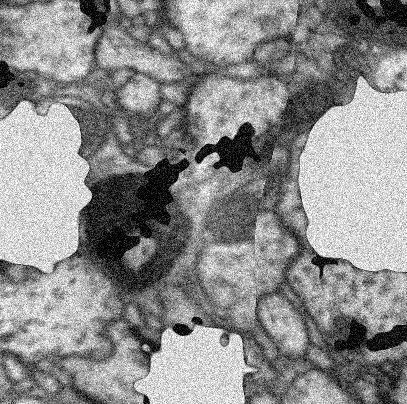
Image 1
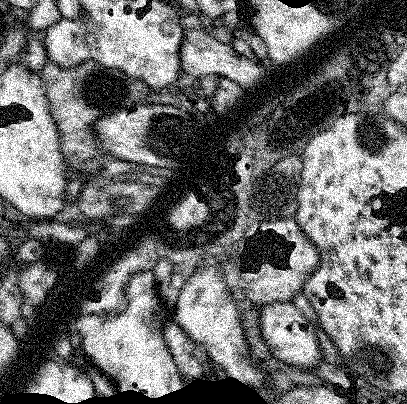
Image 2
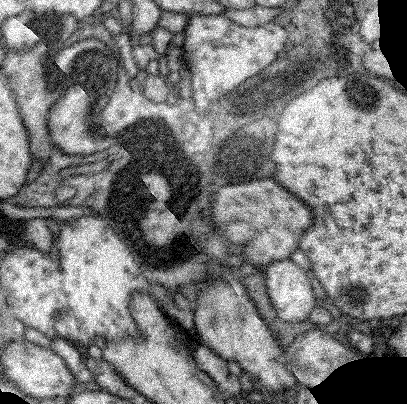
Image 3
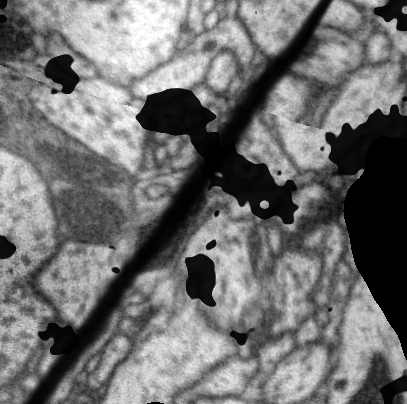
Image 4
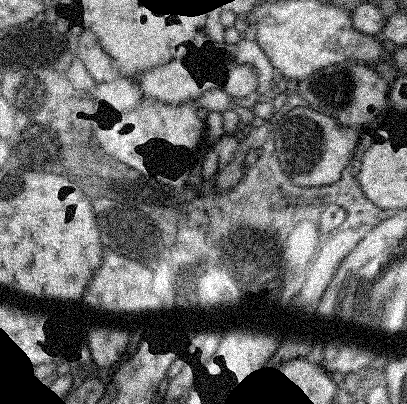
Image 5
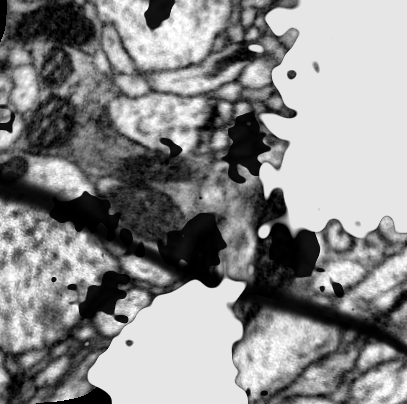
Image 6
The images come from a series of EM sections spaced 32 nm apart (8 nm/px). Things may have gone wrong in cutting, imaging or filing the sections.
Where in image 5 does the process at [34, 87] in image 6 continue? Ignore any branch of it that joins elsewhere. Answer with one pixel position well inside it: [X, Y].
[0, 120]

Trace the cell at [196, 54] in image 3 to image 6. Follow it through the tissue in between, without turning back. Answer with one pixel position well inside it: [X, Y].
[165, 123]

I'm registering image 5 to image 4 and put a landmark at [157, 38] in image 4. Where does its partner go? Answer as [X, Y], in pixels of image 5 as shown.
[171, 32]

